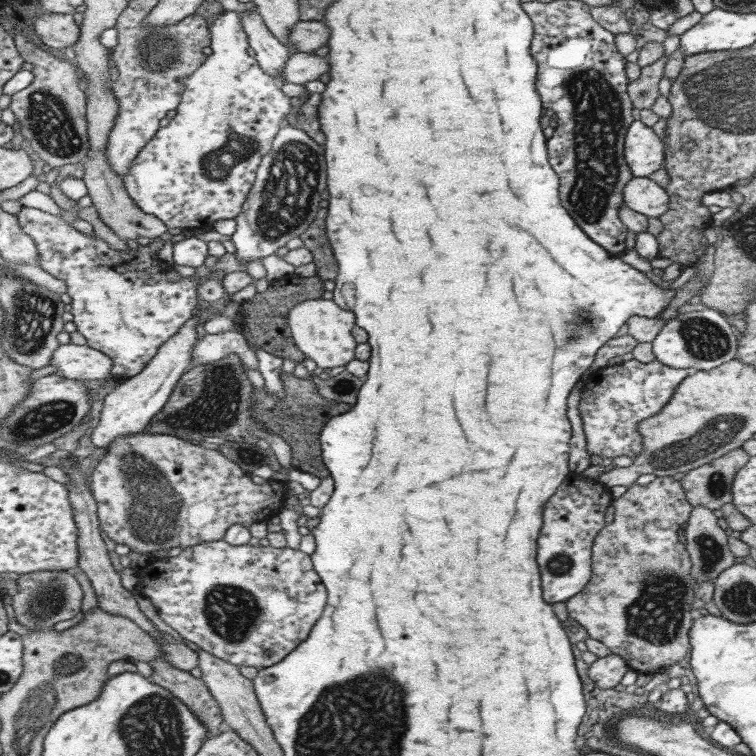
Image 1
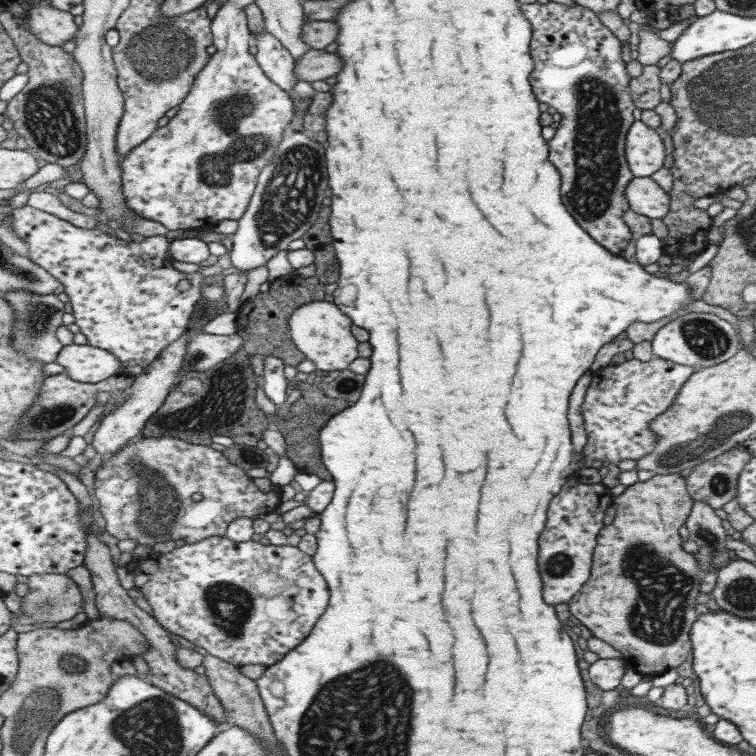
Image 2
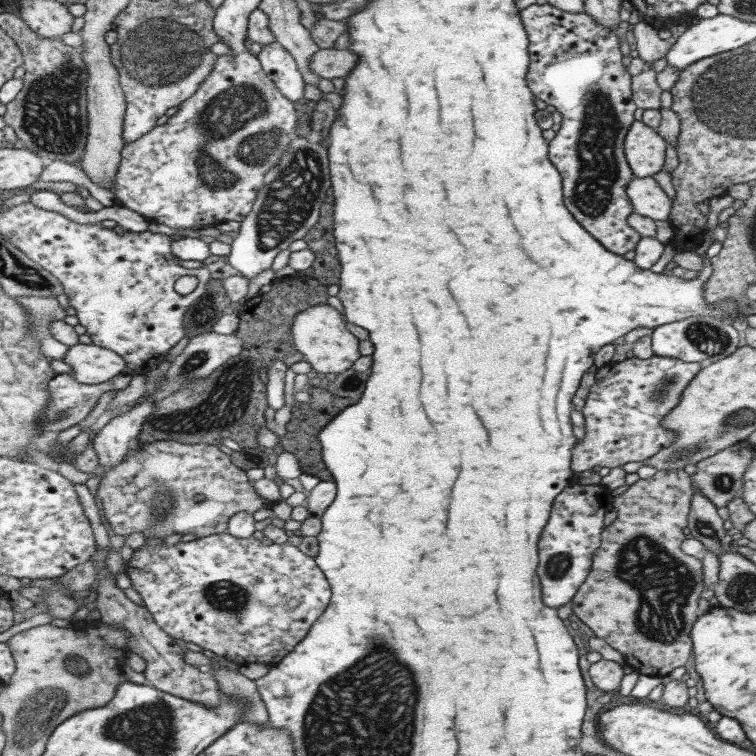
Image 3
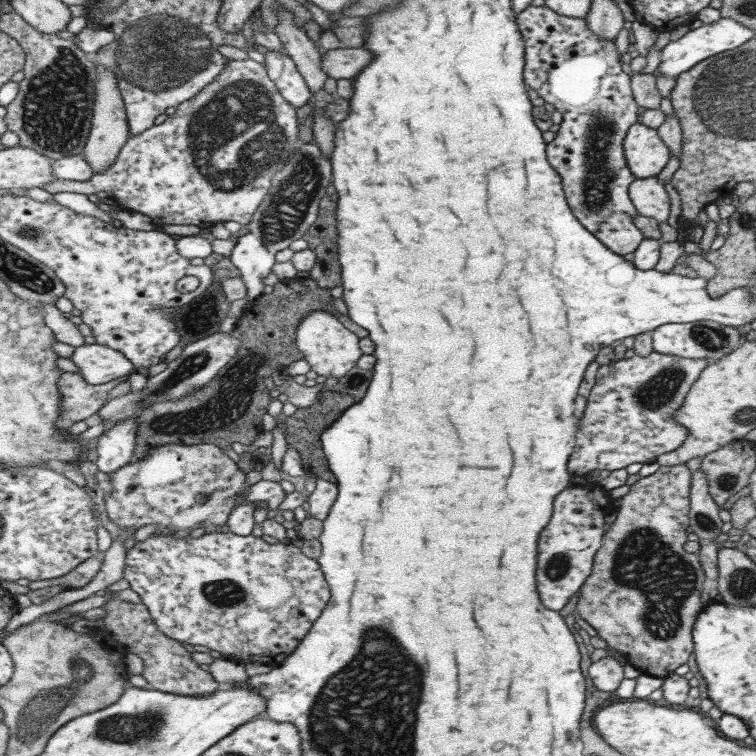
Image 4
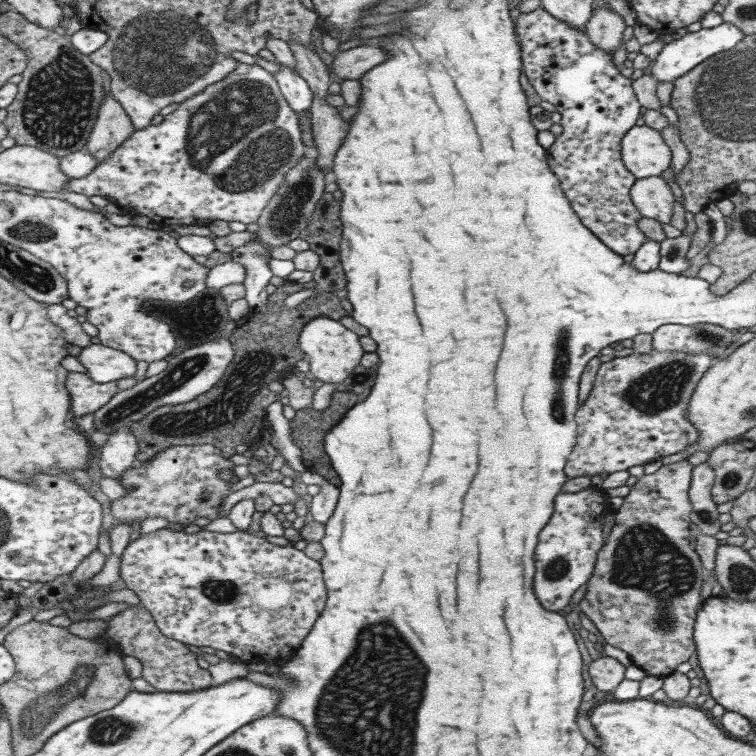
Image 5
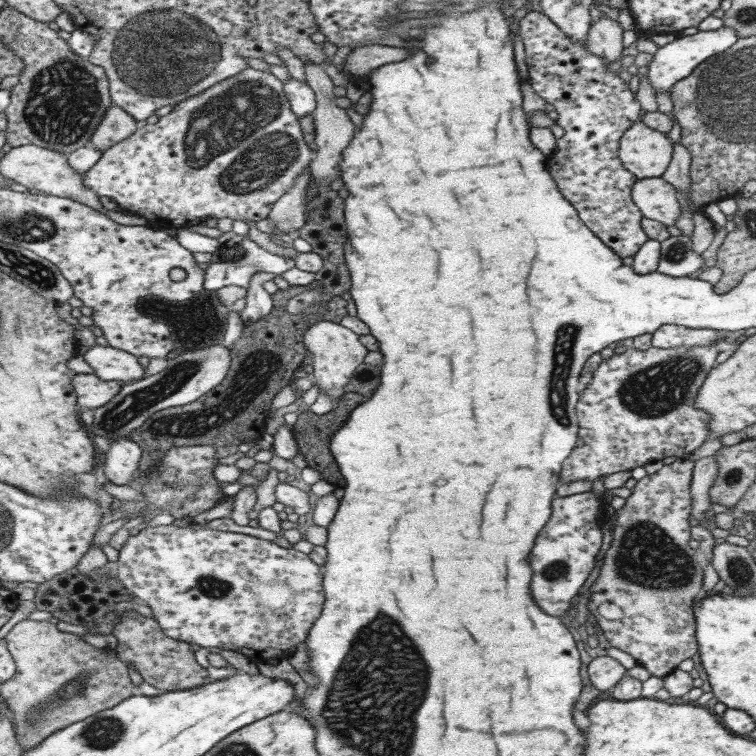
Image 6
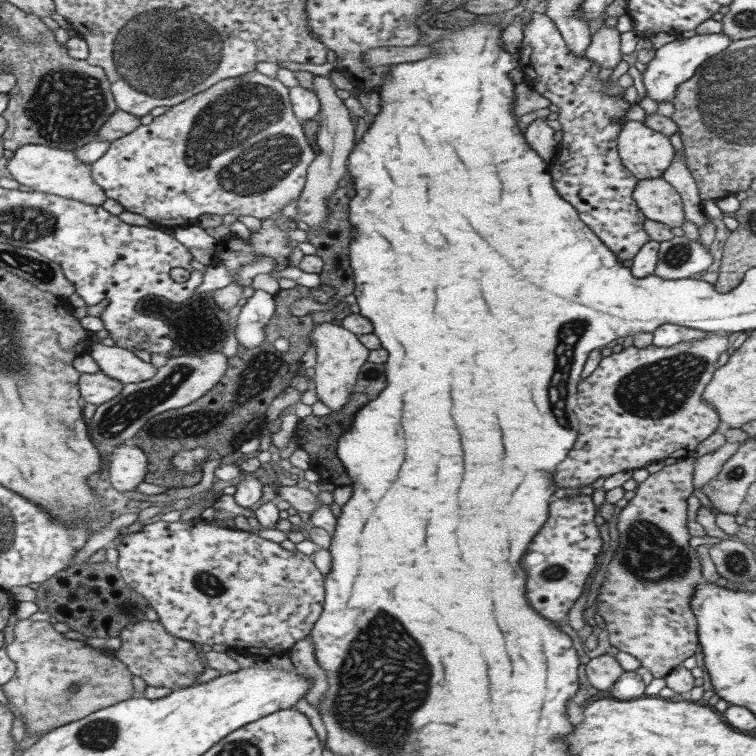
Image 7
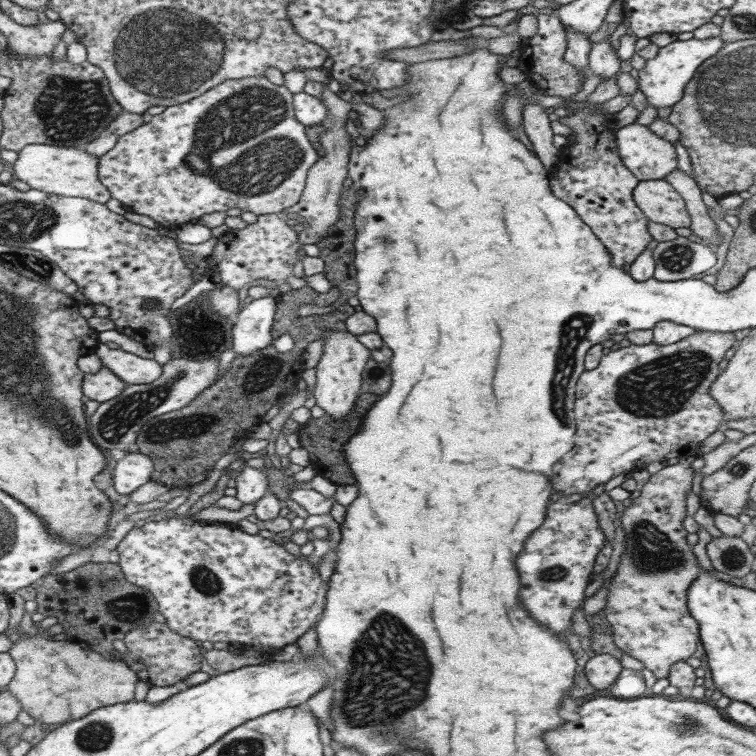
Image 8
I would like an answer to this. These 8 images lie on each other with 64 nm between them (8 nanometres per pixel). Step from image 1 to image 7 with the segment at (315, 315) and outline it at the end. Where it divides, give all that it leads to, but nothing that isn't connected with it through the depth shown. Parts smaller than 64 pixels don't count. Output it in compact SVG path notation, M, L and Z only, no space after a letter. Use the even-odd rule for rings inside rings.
M330 322L316 325L309 337L317 354L311 387L315 388L319 400L336 412L350 400L360 367L368 360L369 348L360 342L359 335Z

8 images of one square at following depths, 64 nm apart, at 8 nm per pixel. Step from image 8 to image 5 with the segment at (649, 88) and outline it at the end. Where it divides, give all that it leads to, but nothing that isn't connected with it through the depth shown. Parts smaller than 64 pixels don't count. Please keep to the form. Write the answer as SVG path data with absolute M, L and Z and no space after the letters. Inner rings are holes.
M724 22L712 28L702 27L698 32L688 32L685 36L674 40L670 44L666 44L660 54L658 54L654 65L652 67L652 77L659 82L674 83L680 76L686 76L692 68L704 62L704 60L711 58L720 52L725 52L736 47L742 38L747 35L738 28L735 24Z

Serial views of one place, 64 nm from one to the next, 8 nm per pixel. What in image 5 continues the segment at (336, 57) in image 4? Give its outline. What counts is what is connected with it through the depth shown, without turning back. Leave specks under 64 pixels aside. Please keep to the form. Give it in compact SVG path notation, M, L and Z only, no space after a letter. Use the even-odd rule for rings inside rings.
M361 45L357 48L350 48L344 52L336 51L333 54L332 71L340 80L359 80L378 64L386 62L390 55L384 49L373 48Z

